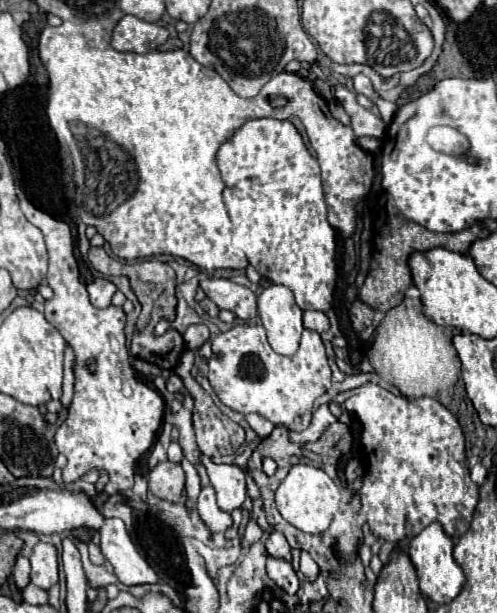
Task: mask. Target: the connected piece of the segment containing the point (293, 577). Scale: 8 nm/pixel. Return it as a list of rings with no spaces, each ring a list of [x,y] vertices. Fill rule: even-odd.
[[[267,559],[267,575],[285,593],[289,593],[289,595],[297,593],[299,579],[297,579],[297,573],[293,571],[291,563],[285,563],[283,559]]]

